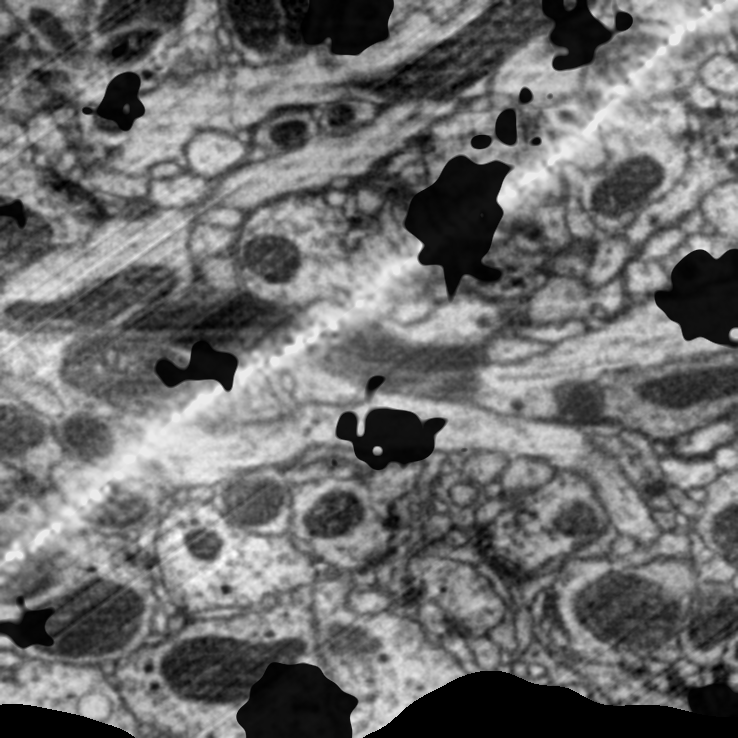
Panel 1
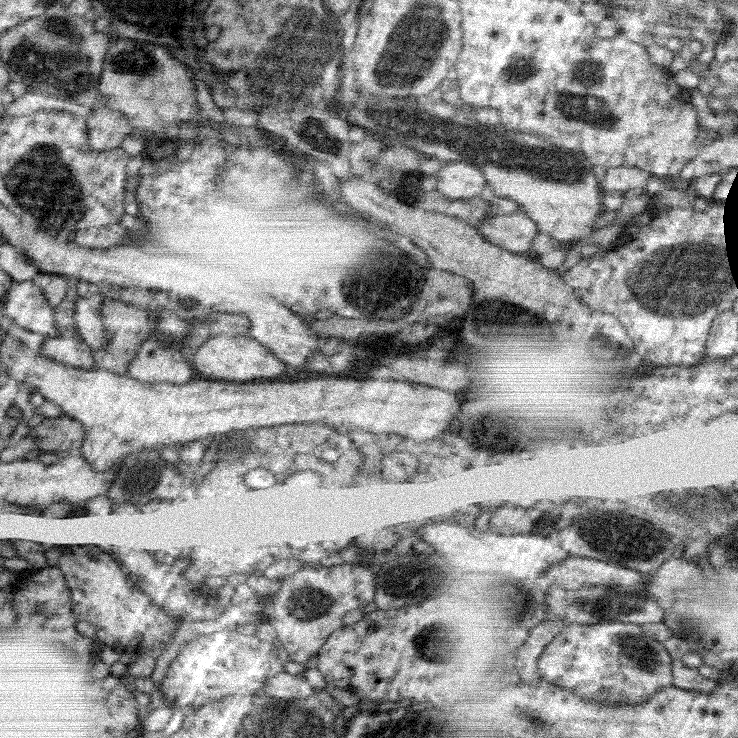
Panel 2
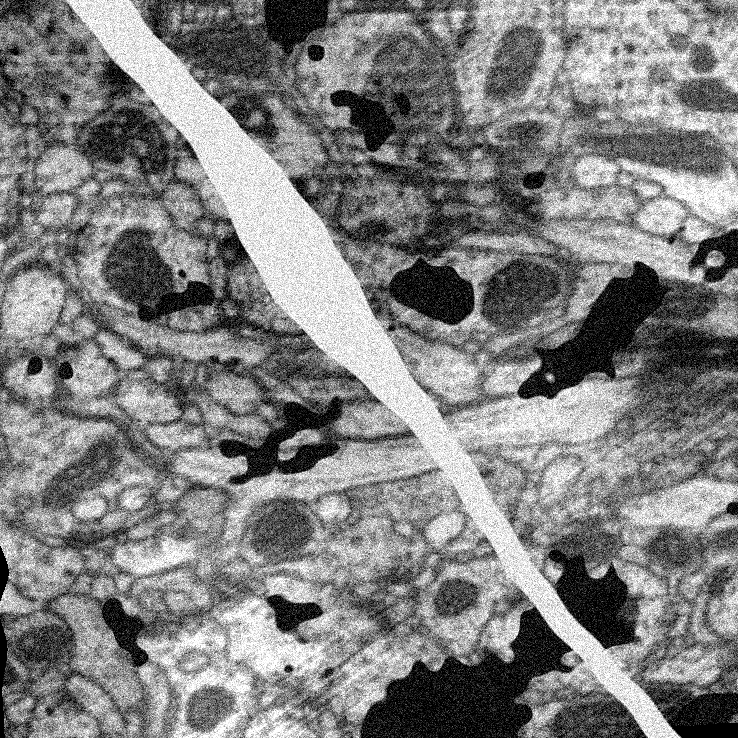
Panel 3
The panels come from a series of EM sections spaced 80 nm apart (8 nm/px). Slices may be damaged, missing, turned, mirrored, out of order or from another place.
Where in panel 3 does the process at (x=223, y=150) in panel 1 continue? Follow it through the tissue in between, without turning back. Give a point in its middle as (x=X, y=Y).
(x=594, y=171)

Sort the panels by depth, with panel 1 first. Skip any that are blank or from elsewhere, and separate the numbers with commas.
1, 2, 3

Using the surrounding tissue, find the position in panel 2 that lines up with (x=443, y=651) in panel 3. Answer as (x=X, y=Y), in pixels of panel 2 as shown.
(x=285, y=659)

